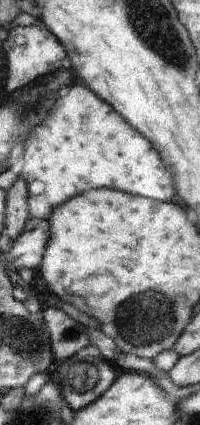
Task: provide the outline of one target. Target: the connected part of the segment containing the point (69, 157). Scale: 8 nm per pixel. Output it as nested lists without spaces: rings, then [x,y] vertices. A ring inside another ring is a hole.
[[[73,85],[59,93],[55,105],[49,109],[49,113],[43,117],[43,121],[33,129],[31,137],[27,139],[25,153],[17,172],[27,185],[31,185],[33,181],[43,183],[41,193],[29,192],[26,199],[29,219],[35,217],[41,222],[47,222],[53,209],[57,209],[71,197],[87,193],[91,189],[115,189],[160,202],[176,200],[177,191],[173,183],[173,173],[163,163],[163,159],[159,157],[151,141],[131,127],[107,101],[103,101],[101,97],[83,85]]]

